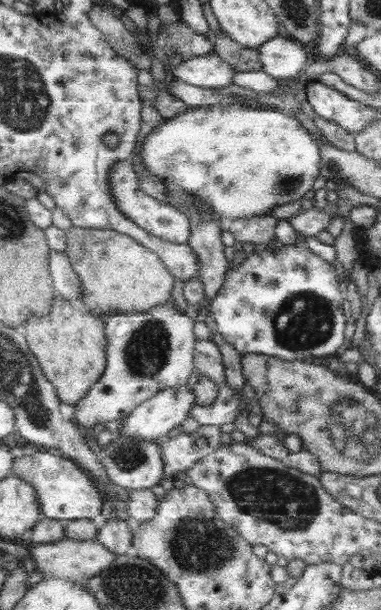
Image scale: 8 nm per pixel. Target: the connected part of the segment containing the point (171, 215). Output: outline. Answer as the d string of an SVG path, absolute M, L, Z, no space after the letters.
M125 159L112 164L112 172L108 176L108 184L111 184L111 193L115 200L116 208L120 209L129 220L140 225L148 234L163 241L174 244L186 244L189 237L188 218L183 212L177 210L171 204L165 204L147 196L136 181L136 174L132 169L132 159Z

